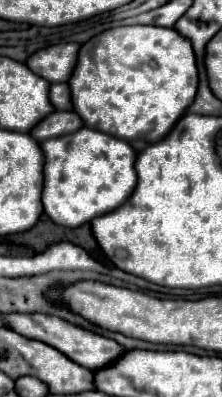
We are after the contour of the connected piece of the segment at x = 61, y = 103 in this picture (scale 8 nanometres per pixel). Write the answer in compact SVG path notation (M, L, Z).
M52 83L50 85L50 103L54 105L54 109L64 109L64 111L72 109L70 89L66 83Z

